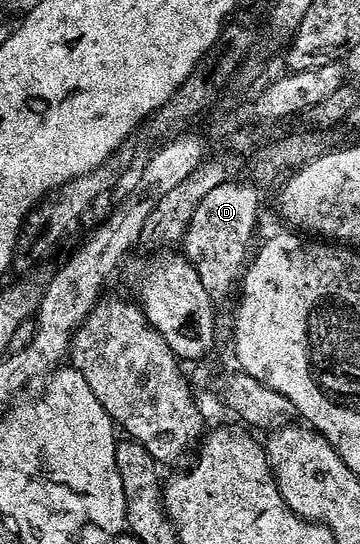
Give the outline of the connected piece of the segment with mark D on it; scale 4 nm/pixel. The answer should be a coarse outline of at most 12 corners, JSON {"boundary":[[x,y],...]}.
{"boundary":[[228,180],[181,244],[215,302],[244,275],[258,190]]}

